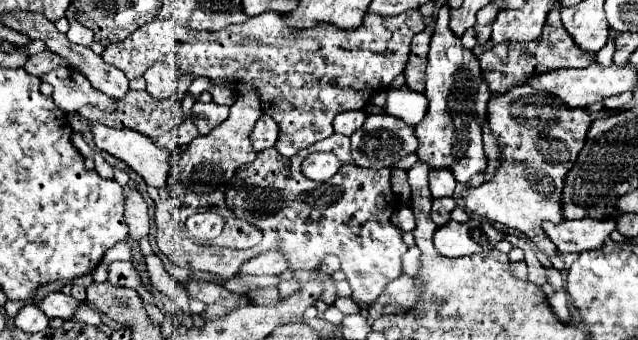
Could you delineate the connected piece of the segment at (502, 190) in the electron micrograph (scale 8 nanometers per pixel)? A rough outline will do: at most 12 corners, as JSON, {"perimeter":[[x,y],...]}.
{"perimeter":[[493,96],[495,178],[461,194],[473,214],[561,252],[563,186],[593,114]]}

